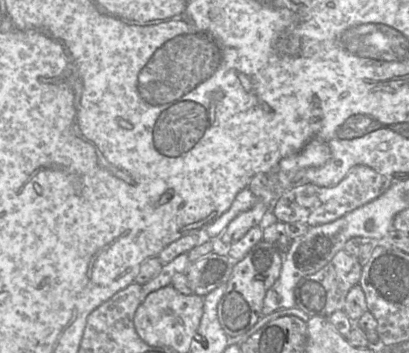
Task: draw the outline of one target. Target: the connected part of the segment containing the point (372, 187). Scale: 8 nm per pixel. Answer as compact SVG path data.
M356 165L333 187L306 183L286 191L275 201L271 212L283 223L302 222L309 226L326 224L378 198L392 184L393 181L385 174L366 165Z

